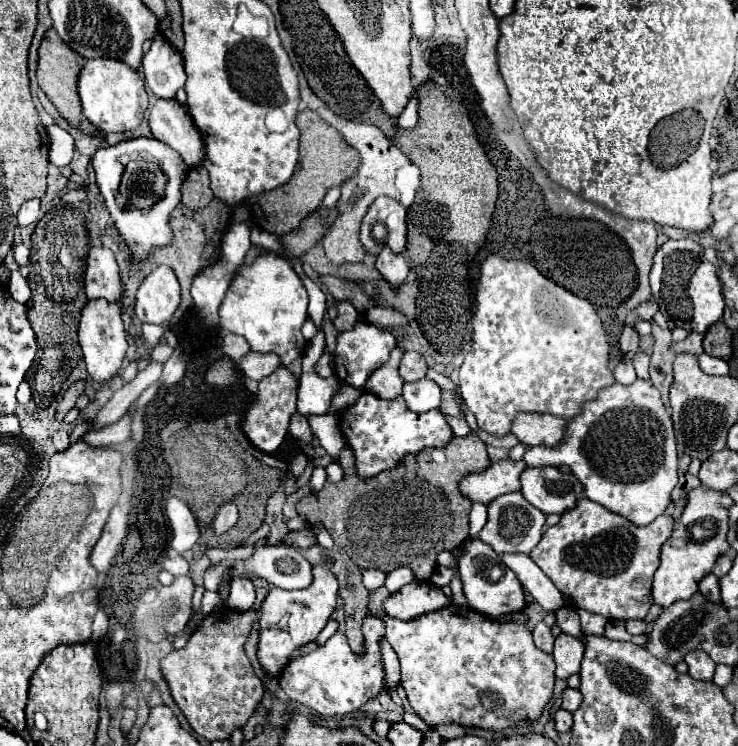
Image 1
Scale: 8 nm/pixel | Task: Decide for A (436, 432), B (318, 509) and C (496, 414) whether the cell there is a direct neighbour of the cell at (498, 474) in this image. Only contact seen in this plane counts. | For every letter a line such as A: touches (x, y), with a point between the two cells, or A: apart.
A: apart
B: touches (464, 477)
C: apart

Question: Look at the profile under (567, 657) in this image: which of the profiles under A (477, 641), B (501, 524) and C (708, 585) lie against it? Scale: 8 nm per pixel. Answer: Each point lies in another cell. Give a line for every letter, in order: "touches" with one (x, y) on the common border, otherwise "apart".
A: touches (555, 664)
B: apart
C: apart

